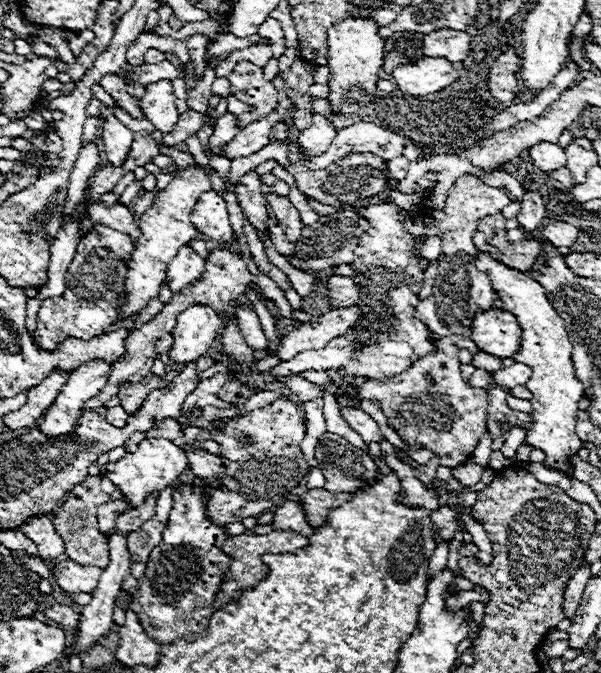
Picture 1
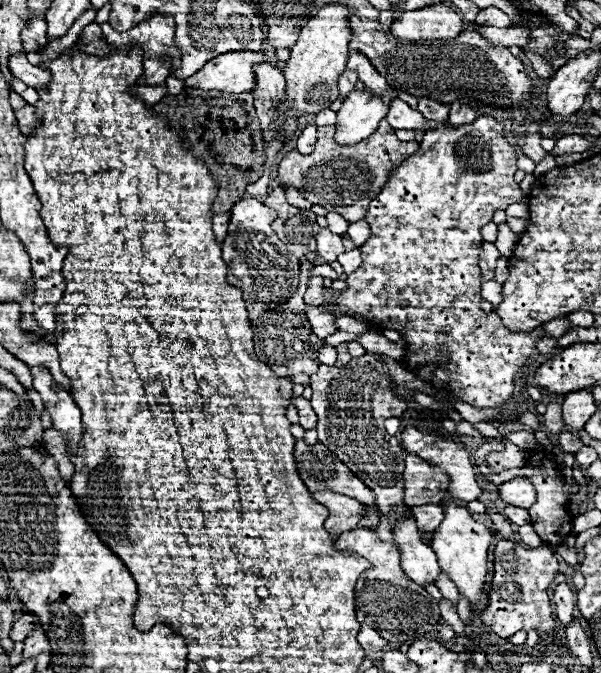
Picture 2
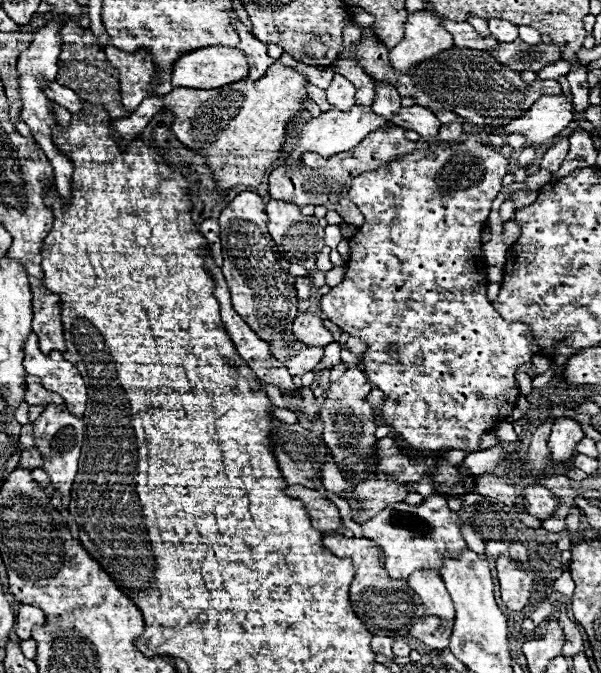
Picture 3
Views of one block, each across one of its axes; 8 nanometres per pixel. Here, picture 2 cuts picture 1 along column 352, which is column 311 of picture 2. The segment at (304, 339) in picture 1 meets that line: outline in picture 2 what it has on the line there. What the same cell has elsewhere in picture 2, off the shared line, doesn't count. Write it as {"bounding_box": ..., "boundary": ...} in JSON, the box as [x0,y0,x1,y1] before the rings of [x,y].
{"bounding_box":[306,306,338,340],"boundary":[[[308,306],[306,308],[306,316],[308,316],[310,324],[312,324],[314,334],[318,338],[322,338],[322,340],[338,330],[338,326],[336,326],[336,314],[326,310],[324,306]]]}

